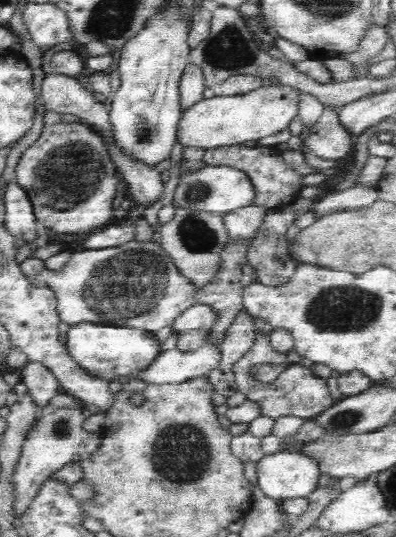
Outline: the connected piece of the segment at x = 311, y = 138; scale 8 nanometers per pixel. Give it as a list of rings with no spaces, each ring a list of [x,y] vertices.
[[[325,106],[306,138],[309,151],[322,160],[347,160],[354,153],[355,137],[339,121],[338,110]]]

